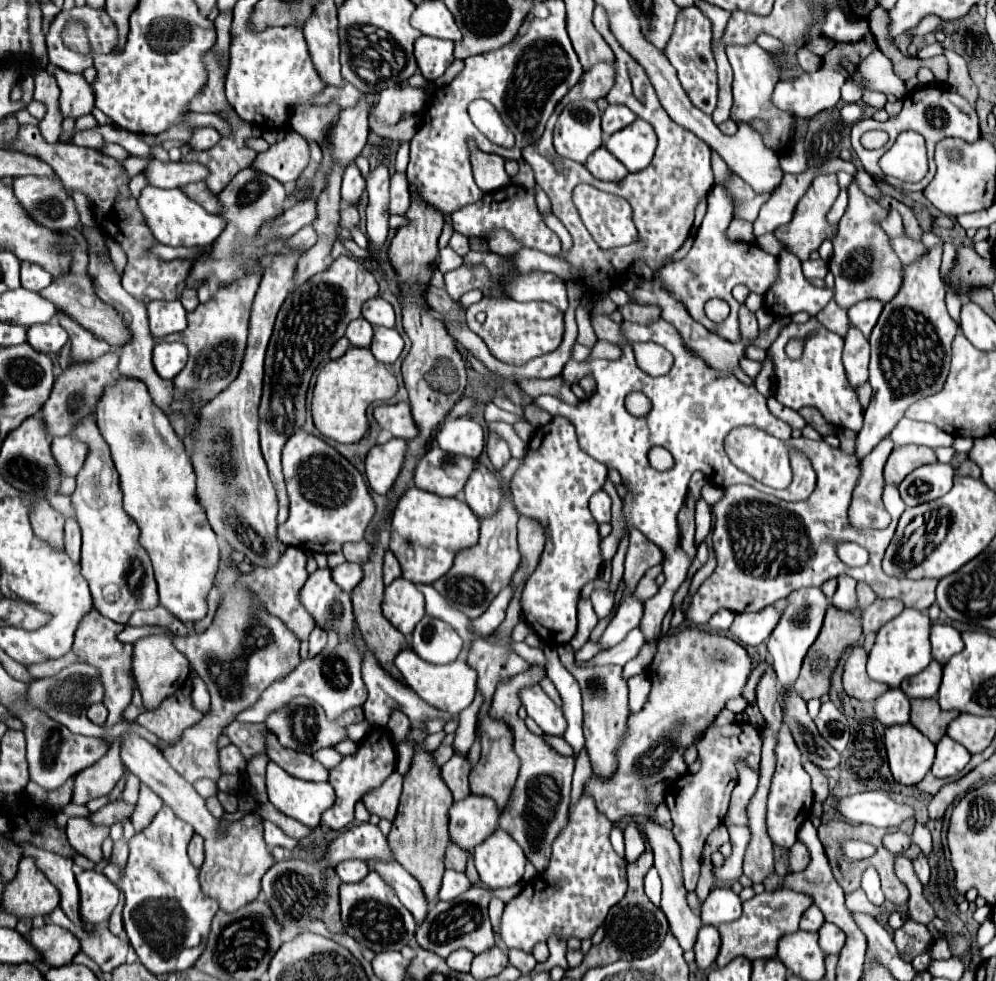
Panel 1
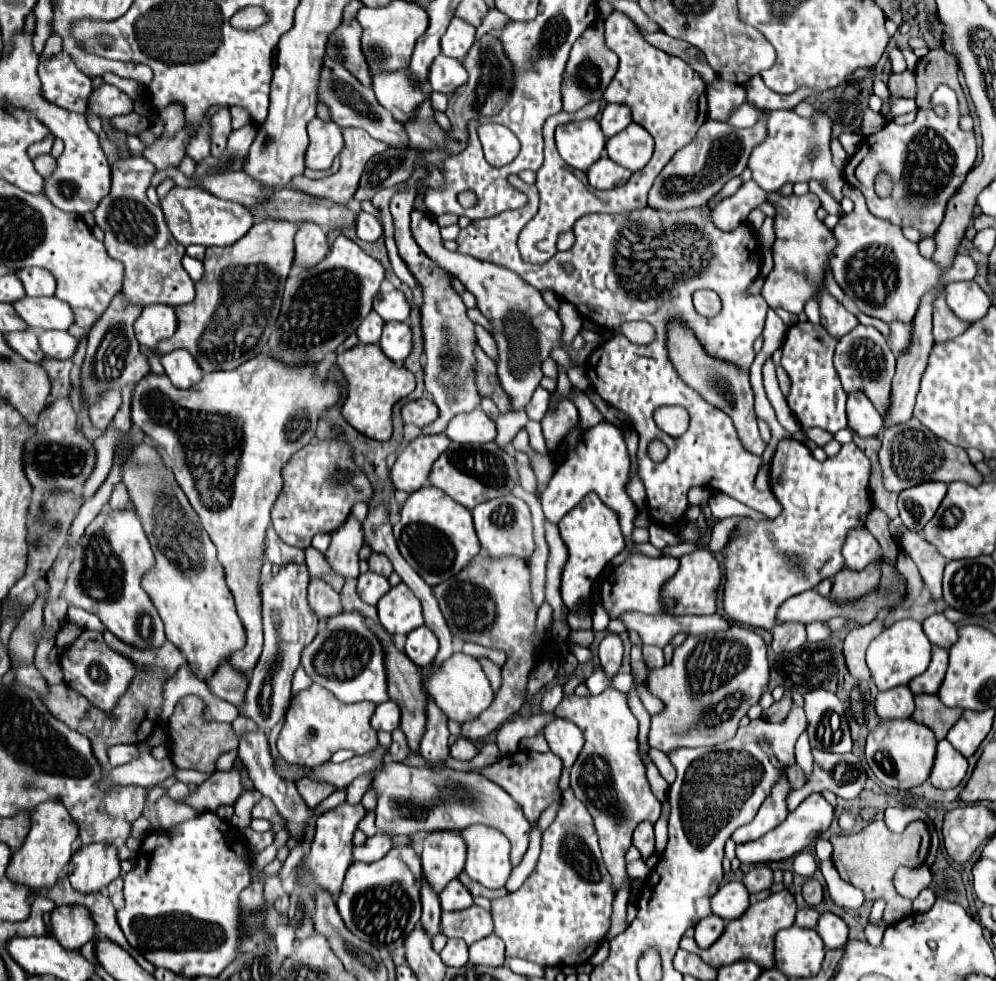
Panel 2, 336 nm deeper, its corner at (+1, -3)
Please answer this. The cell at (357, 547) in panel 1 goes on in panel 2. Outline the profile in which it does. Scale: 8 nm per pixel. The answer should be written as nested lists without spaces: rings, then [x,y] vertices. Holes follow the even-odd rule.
[[[372,552],[370,558],[368,558],[368,564],[370,564],[370,570],[376,572],[376,574],[382,574],[386,578],[392,574],[392,564],[390,564],[390,560],[384,554]]]

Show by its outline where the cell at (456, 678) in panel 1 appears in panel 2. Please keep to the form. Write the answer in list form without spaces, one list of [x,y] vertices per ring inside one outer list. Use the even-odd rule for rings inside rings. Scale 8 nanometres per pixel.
[[[456,652],[444,664],[434,666],[432,672],[428,676],[424,676],[424,688],[426,688],[428,696],[436,702],[436,706],[450,720],[456,720],[456,722],[474,720],[480,712],[484,712],[490,706],[490,702],[494,698],[494,692],[490,688],[486,674],[482,672],[480,662],[462,652]]]

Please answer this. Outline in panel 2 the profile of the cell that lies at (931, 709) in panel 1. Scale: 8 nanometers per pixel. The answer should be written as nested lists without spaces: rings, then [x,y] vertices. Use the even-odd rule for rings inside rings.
[[[920,694],[920,696],[914,696],[914,702],[916,702],[916,710],[912,714],[912,720],[928,726],[934,732],[936,740],[944,740],[948,730],[962,716],[960,708],[944,706],[938,696]]]

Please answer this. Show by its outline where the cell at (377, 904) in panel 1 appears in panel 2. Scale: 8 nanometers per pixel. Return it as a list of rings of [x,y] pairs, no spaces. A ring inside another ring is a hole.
[[[396,846],[382,860],[372,864],[352,864],[336,898],[338,912],[348,930],[380,952],[390,954],[400,948],[408,932],[412,932],[420,920],[420,874],[420,858],[412,846]]]

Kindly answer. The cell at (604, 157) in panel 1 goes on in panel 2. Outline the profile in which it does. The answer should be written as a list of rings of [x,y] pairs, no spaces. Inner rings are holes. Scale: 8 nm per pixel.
[[[606,154],[600,160],[596,160],[588,168],[586,174],[588,174],[590,186],[598,188],[598,190],[608,190],[608,188],[622,186],[632,176],[632,172],[628,172],[626,168],[622,168],[620,164],[616,164],[614,160],[610,160]]]

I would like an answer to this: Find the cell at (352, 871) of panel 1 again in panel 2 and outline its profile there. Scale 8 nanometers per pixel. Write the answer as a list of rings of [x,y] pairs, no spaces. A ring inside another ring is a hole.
[[[378,832],[376,836],[368,838],[362,846],[354,848],[354,860],[356,862],[366,862],[366,864],[376,862],[376,860],[384,858],[390,848],[392,848],[392,838]]]

